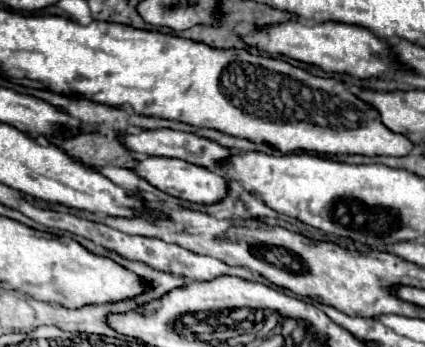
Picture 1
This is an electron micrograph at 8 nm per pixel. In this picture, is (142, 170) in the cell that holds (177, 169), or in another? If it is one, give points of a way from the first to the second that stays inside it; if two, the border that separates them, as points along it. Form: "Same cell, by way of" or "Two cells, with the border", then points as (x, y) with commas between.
Same cell, by way of (160, 165)

